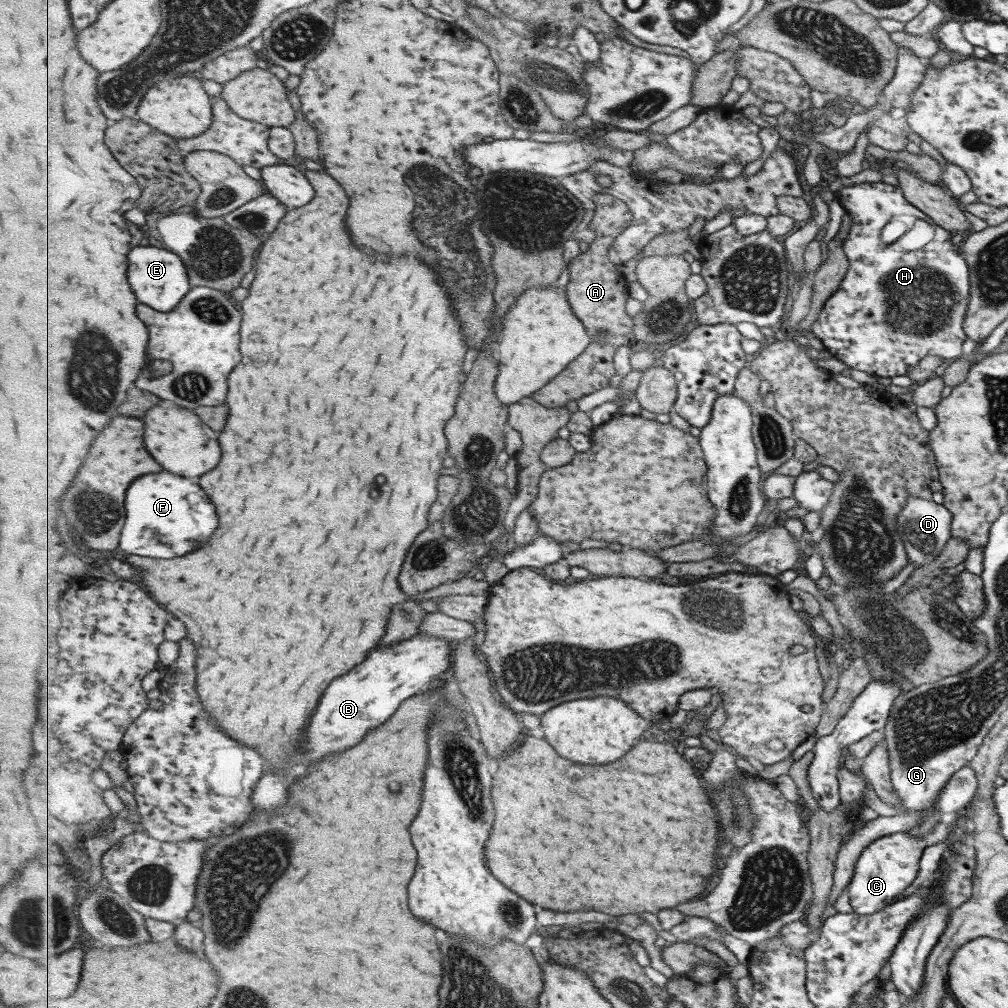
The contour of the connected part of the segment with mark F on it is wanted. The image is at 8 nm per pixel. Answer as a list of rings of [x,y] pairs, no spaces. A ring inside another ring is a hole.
[[[159,472],[141,476],[133,482],[127,496],[127,524],[123,528],[120,549],[150,559],[177,558],[195,552],[211,540],[219,528],[219,512],[211,496],[191,478],[175,476],[171,472]],[[197,530],[197,532],[195,532]]]

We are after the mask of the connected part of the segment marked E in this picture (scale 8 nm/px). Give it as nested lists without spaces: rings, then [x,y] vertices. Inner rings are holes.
[[[145,246],[145,248],[133,248],[129,254],[129,282],[133,284],[133,290],[137,292],[137,298],[143,304],[149,304],[151,308],[157,308],[159,312],[171,312],[179,306],[179,302],[191,292],[187,268],[181,262],[181,258],[169,250]]]

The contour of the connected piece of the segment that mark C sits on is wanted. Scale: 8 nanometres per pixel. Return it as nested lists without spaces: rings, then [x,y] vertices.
[[[967,803],[957,813],[947,814],[947,816],[940,818],[937,825],[933,825],[921,837],[904,832],[894,832],[869,842],[858,854],[852,878],[847,886],[852,913],[862,916],[871,915],[894,904],[899,896],[915,881],[917,870],[919,870],[918,860],[923,849],[944,841],[959,824],[970,826],[971,818],[973,818],[973,809]]]

